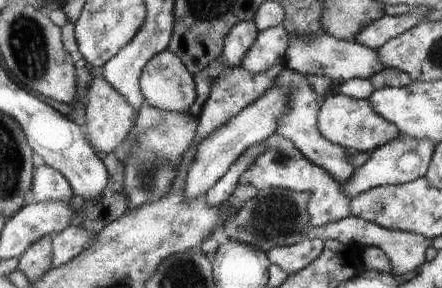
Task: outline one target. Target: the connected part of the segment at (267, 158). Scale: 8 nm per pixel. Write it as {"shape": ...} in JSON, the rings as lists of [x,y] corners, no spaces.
{"shape":[[[274,133],[270,138],[267,138],[266,148],[266,152],[260,154],[260,158],[256,158],[252,162],[252,166],[248,166],[248,170],[242,174],[239,183],[252,184],[258,190],[272,186],[274,188],[288,188],[294,192],[310,192],[312,224],[324,226],[324,224],[336,222],[338,214],[336,214],[334,202],[336,202],[336,198],[342,198],[344,192],[340,184],[330,176],[330,173],[317,164],[312,164],[297,145],[286,140],[286,136],[282,136],[282,134]]]}

